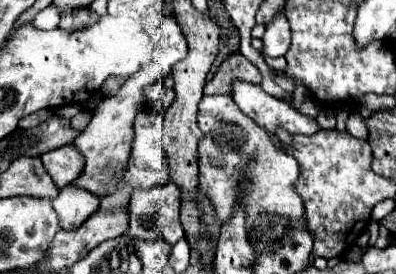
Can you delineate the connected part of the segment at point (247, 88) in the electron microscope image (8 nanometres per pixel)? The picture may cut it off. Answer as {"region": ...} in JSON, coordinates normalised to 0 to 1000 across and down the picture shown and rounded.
{"region":[[[588,292],[583,358],[593,365],[609,409],[619,409],[629,431],[654,445],[684,489],[705,460],[715,460],[735,489],[765,489],[765,496],[785,496],[811,474],[795,431],[765,423],[735,380],[679,350],[674,336],[664,336],[659,314],[614,292]]]}

